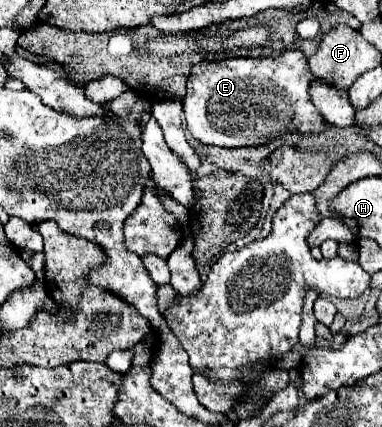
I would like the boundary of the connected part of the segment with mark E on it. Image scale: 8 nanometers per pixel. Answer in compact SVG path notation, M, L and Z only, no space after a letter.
M283 51L277 57L235 57L215 63L199 63L193 67L183 103L187 129L201 143L215 147L257 147L277 139L277 135L283 137L295 131L303 135L321 133L325 131L327 121L311 103L309 87L313 81L317 81L317 77L311 73L303 51Z

